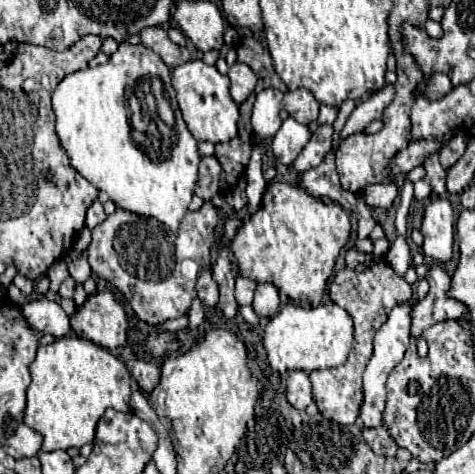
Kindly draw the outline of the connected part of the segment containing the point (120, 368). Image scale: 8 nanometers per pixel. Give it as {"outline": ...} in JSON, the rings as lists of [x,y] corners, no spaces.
{"outline":[[[66,335],[38,349],[30,365],[32,383],[28,387],[28,405],[24,423],[44,435],[42,451],[82,447],[94,441],[96,423],[108,407],[130,411],[130,373],[126,365],[108,349],[88,339]]]}

